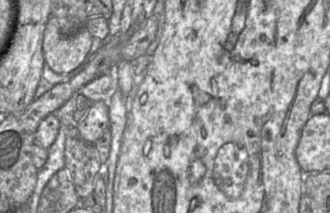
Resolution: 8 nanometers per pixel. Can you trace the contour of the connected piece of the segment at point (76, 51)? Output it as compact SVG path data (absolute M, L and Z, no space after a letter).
M49 20L43 36L45 64L57 74L68 74L91 59L92 42L93 36L85 28L65 35Z

